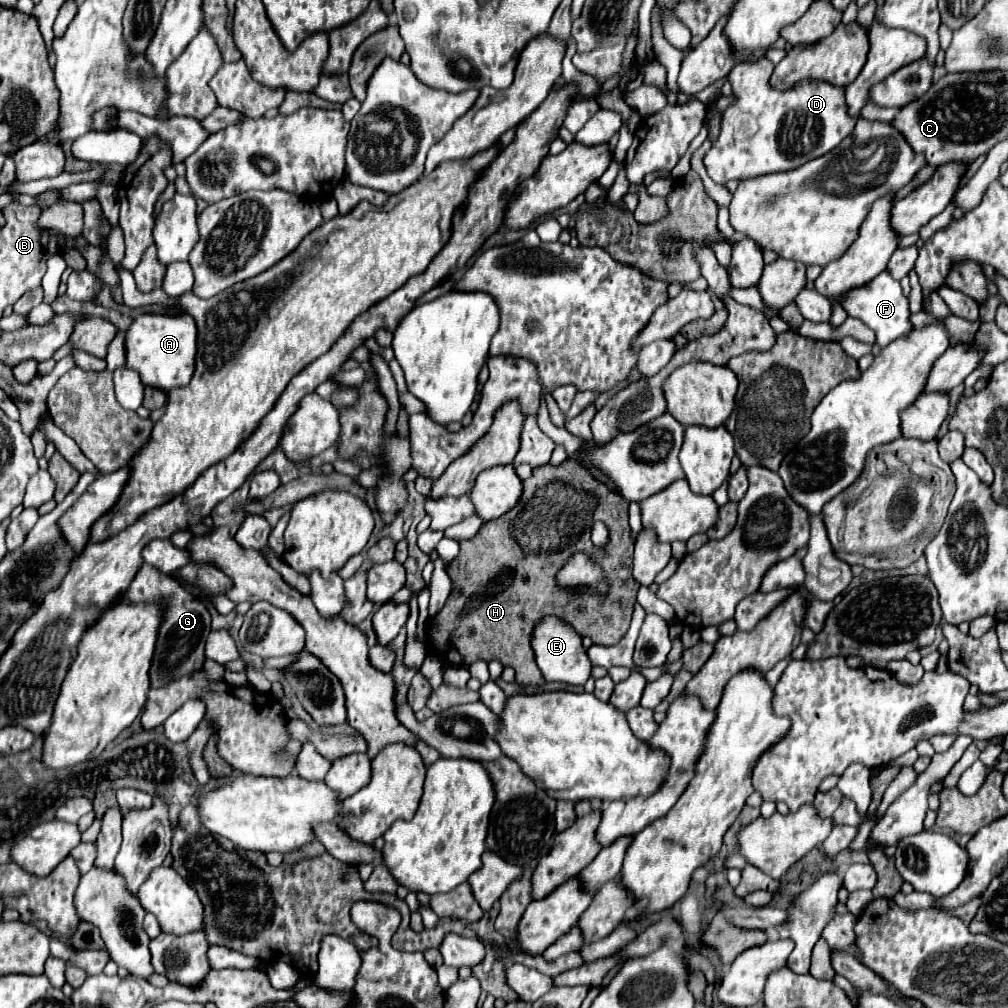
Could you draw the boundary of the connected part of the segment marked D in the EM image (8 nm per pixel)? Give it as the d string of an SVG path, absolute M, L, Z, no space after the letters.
M762 58L756 64L746 64L746 66L740 64L728 74L728 82L732 84L734 102L722 112L720 136L716 138L716 142L712 142L712 148L704 156L706 172L716 184L726 184L728 180L734 180L734 178L742 180L750 176L794 170L834 150L846 136L852 134L856 126L856 118L848 114L844 88L806 78L794 84L794 88L790 90L774 90L770 86L772 72L774 72L774 64L768 58Z

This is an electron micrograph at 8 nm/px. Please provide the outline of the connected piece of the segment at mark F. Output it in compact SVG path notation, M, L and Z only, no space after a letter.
M886 270L882 274L878 274L874 280L870 280L866 286L854 288L850 294L844 294L840 298L840 306L854 318L862 320L868 328L872 328L876 332L876 344L880 348L890 344L890 338L900 338L908 332L912 332L912 324L910 324L910 310L908 310L908 300L902 294L900 282L896 282Z

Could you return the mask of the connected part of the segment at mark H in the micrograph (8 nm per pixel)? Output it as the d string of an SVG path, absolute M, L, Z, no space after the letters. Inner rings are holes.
M566 460L558 466L546 464L532 470L532 476L522 482L522 498L516 502L514 508L510 508L506 514L502 514L496 520L490 520L482 524L478 534L470 540L460 542L460 554L454 558L450 566L450 576L458 582L462 588L472 588L472 596L466 594L450 594L444 610L430 622L430 634L428 644L432 646L434 654L440 660L446 660L448 666L470 666L476 660L500 660L504 666L512 666L516 670L516 682L518 684L544 684L544 678L534 662L534 650L530 650L530 634L538 620L544 616L556 616L564 618L564 622L572 624L574 630L580 636L590 636L592 642L602 646L614 646L622 640L622 636L630 628L636 594L640 584L632 578L632 552L634 544L630 538L630 526L628 526L628 502L610 490L606 484L594 480L576 460ZM592 522L606 522L606 528L610 532L608 544L604 548L598 548L598 560L600 564L612 564L612 586L610 594L606 598L584 598L582 602L572 600L568 602L566 594L556 592L556 572L564 566L564 562L576 552L594 552L590 542L590 530Z

